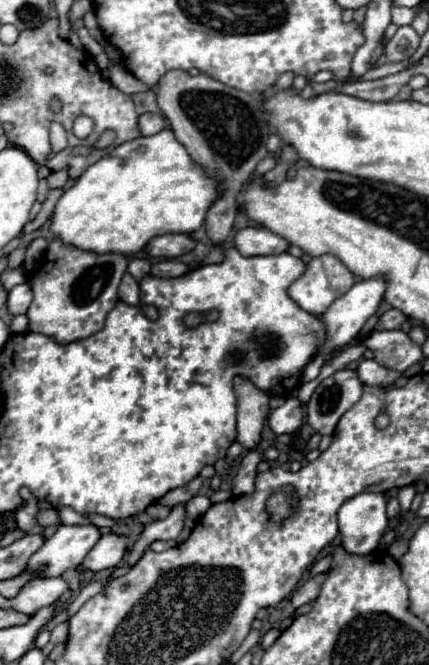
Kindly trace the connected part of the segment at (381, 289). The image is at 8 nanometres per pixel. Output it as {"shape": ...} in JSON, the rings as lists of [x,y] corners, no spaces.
{"shape":[[[375,276],[375,278],[367,278],[367,280],[355,282],[353,288],[351,288],[347,294],[343,294],[341,298],[337,298],[337,302],[333,302],[333,306],[329,306],[329,310],[321,316],[321,320],[323,320],[325,328],[327,328],[329,340],[327,340],[327,344],[319,350],[319,354],[325,354],[325,352],[329,352],[329,350],[335,348],[335,346],[345,346],[351,338],[355,338],[355,336],[361,332],[361,328],[365,326],[365,322],[367,322],[371,316],[377,314],[379,304],[381,304],[383,298],[385,298],[387,286],[389,286],[389,280],[387,280],[385,276]]]}

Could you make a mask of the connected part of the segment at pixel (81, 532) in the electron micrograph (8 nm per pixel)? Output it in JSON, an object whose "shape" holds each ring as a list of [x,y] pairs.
{"shape":[[[93,524],[87,526],[59,526],[59,530],[47,538],[41,550],[37,550],[27,570],[39,570],[41,578],[61,576],[69,568],[83,564],[85,556],[101,538],[101,530]]]}

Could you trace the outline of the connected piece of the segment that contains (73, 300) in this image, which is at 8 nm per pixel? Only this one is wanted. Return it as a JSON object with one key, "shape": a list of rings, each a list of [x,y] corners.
{"shape":[[[53,240],[47,248],[45,264],[29,276],[33,290],[33,304],[27,310],[29,330],[51,336],[61,344],[95,334],[117,304],[117,288],[125,270],[127,258],[121,254],[85,252]]]}

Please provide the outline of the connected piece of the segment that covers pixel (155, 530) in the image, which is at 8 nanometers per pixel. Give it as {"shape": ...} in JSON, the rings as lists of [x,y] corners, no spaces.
{"shape":[[[185,502],[175,504],[165,520],[147,524],[145,530],[143,530],[141,540],[143,540],[145,544],[151,544],[151,542],[155,542],[155,540],[175,540],[175,538],[181,534],[181,530],[183,530],[183,520],[187,518],[185,506],[187,506]]]}

